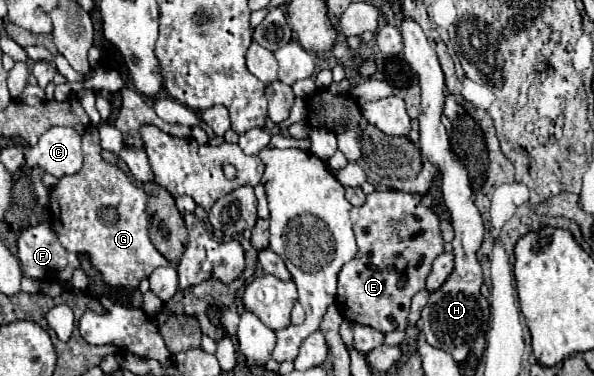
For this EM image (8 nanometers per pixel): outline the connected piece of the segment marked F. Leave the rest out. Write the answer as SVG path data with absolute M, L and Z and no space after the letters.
M49 223L23 229L17 247L23 273L35 279L57 279L65 283L79 267L79 257L63 249Z

